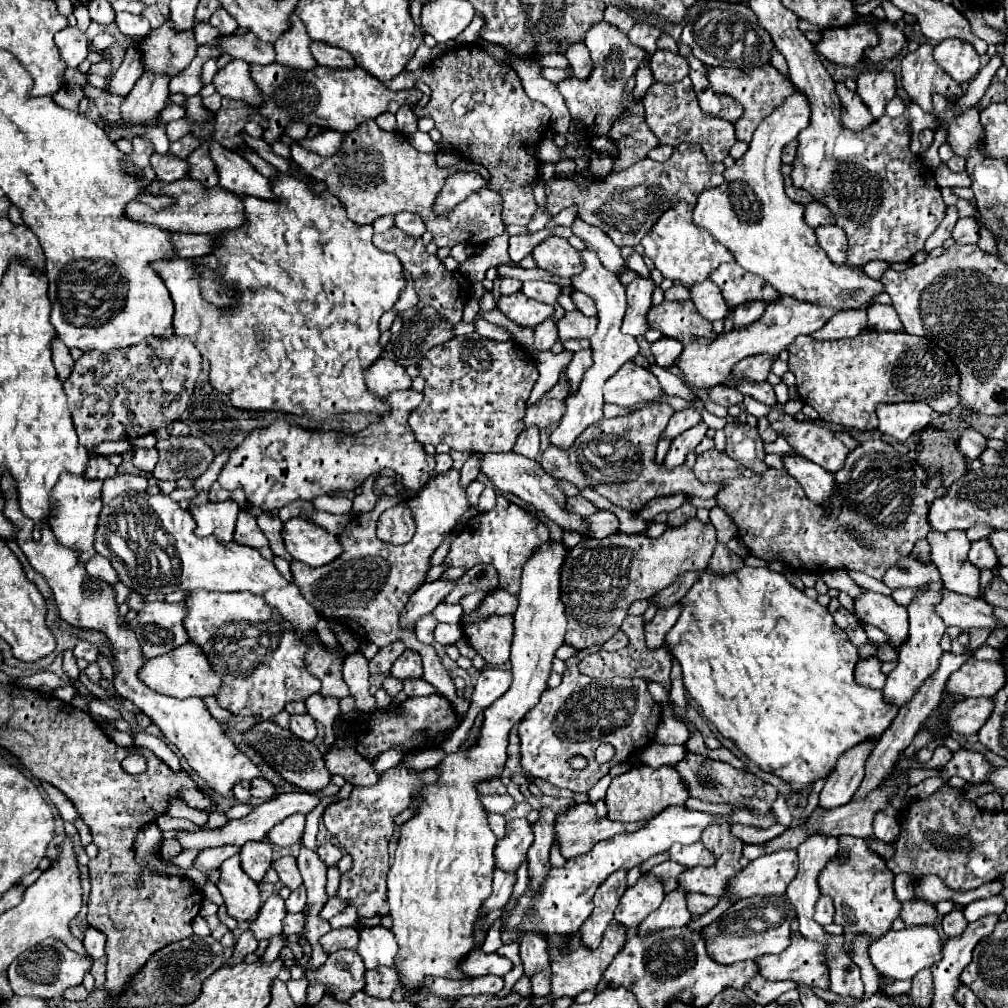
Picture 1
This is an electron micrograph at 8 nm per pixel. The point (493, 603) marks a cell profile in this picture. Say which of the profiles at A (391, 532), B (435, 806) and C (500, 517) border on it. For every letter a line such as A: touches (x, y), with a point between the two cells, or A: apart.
A: apart
B: touches (517, 605)
C: touches (507, 590)

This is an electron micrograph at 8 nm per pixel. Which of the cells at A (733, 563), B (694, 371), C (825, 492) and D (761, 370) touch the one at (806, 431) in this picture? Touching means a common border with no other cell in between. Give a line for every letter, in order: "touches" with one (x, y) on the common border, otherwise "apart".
A: apart
B: apart
C: touches (813, 462)
D: apart

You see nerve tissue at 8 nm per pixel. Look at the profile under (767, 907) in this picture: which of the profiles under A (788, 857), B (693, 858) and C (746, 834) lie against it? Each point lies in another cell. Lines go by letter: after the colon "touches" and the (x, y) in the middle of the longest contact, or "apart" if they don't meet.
A: touches (760, 894)
B: apart
C: apart

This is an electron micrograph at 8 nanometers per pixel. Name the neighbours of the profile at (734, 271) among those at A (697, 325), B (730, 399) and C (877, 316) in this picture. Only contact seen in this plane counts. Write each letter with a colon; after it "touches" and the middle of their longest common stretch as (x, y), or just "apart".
A: apart
B: apart
C: apart

